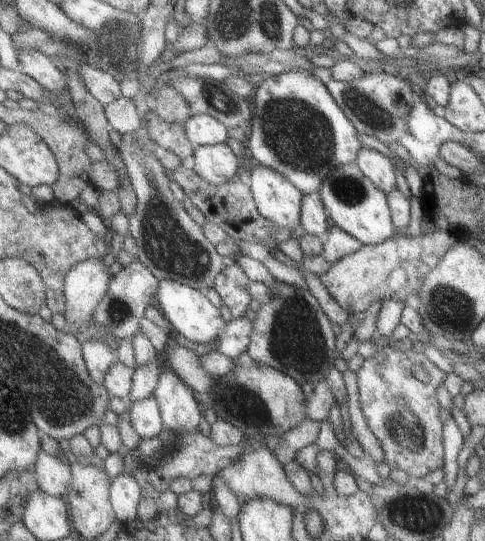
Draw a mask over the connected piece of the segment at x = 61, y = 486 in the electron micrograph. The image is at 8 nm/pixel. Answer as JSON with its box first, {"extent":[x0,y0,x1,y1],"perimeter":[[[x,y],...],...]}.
{"extent":[33,449,71,497],"perimeter":[[[41,449],[33,470],[38,489],[43,493],[55,497],[61,497],[67,493],[71,483],[71,464],[62,452],[52,455]]]}

